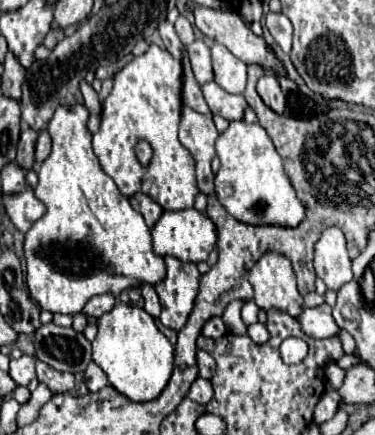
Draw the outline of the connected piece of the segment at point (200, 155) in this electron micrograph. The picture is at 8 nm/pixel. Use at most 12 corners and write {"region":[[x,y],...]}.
{"region":[[184,105],[180,143],[196,161],[204,195],[214,191],[210,161],[218,131],[212,115]]}

